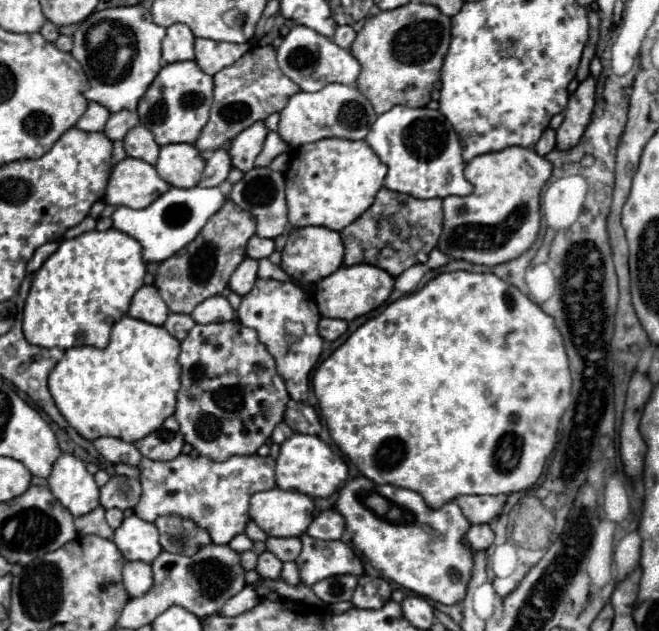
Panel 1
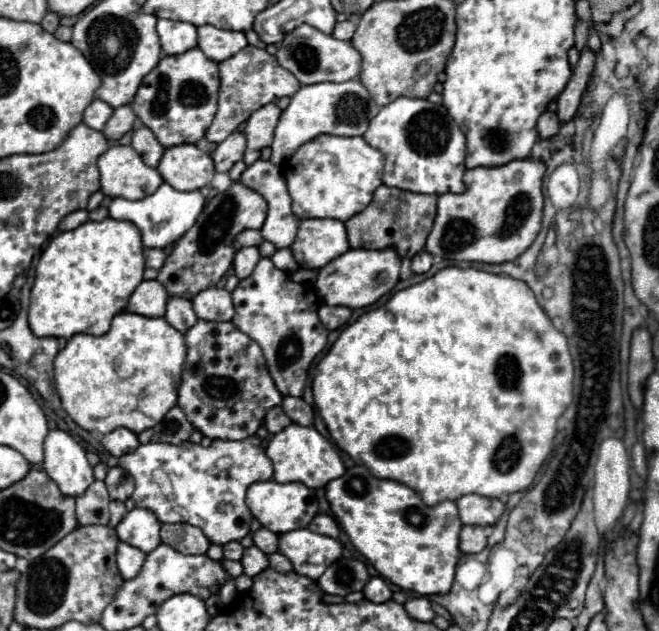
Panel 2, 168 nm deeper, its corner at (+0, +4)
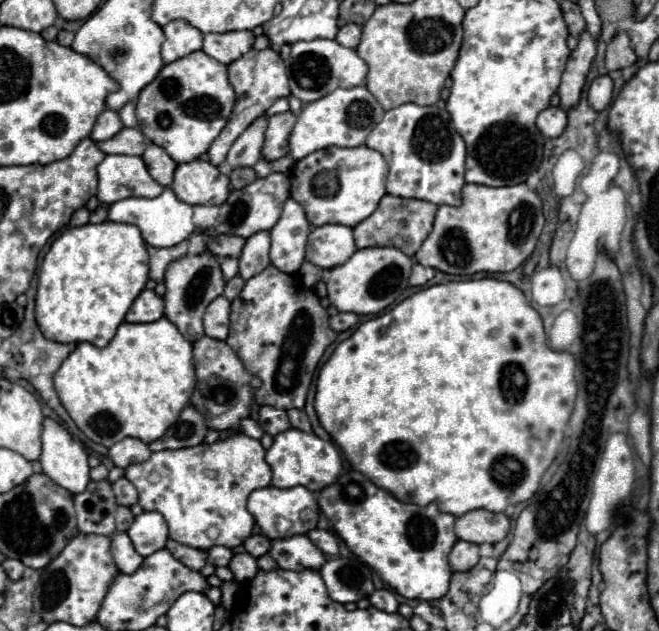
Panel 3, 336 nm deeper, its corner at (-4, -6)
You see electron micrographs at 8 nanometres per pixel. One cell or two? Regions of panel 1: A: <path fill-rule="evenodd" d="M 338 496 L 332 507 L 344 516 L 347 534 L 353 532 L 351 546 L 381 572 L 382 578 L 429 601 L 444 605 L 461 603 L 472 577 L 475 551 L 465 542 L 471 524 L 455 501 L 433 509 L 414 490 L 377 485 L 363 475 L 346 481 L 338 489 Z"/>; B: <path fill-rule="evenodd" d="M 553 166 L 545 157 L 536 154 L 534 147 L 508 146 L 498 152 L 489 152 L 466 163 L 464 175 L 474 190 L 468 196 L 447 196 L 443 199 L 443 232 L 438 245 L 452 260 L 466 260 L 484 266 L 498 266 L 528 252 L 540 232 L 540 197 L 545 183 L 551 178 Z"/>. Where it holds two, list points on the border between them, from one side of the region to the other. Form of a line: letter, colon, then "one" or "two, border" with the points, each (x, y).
A: one
B: one

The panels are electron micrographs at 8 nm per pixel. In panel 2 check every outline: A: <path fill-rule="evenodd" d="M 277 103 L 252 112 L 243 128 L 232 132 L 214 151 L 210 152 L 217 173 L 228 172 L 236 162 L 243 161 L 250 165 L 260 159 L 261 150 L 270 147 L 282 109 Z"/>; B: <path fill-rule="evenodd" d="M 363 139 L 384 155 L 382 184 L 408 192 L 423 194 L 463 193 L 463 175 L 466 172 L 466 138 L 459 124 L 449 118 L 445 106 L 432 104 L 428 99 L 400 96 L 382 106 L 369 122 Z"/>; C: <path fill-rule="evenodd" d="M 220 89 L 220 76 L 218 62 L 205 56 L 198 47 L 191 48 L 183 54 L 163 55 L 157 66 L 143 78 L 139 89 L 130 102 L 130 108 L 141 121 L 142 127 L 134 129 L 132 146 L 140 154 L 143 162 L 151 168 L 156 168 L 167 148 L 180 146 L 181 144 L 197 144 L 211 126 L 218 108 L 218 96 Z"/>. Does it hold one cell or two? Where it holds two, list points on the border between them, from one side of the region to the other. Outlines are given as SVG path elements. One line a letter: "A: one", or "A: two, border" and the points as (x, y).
A: two, border (242, 128), (246, 138), (242, 160)
B: one
C: two, border (142, 125), (154, 136), (166, 148)

